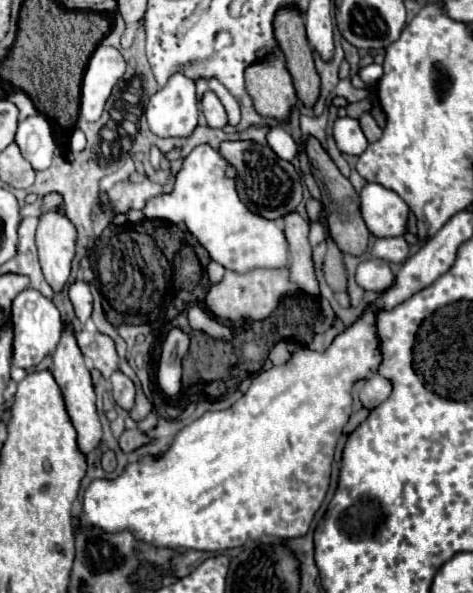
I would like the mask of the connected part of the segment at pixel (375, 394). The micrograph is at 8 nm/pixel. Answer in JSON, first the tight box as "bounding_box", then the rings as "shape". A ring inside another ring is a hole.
{"bounding_box":[360,373,392,409],"shape":[[[374,373],[370,379],[366,379],[360,391],[360,399],[366,409],[374,409],[376,405],[384,403],[390,397],[390,393],[392,393],[392,383],[386,377]]]}

